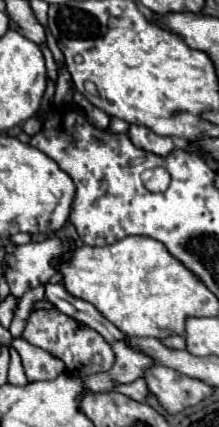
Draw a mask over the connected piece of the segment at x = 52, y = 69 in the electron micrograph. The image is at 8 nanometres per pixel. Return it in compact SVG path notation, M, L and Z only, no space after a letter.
M40 45L40 49L42 49L42 53L44 53L44 59L46 59L48 77L52 79L52 83L56 83L56 79L58 79L58 65L56 65L56 61L54 61L54 57L52 57L52 53L50 53L50 49L48 49L46 45Z

